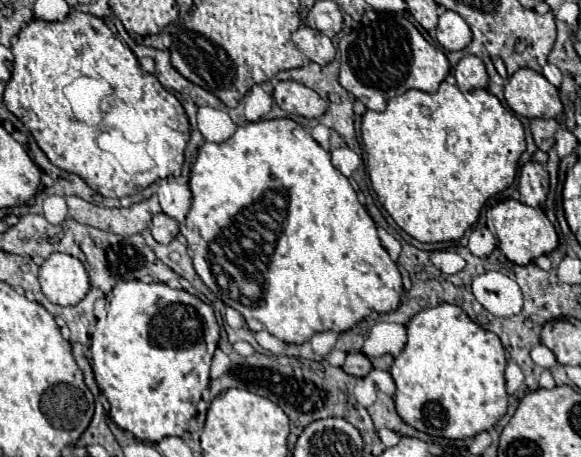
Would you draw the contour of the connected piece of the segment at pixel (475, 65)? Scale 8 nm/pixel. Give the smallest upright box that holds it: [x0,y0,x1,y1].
[456,55,488,93]

